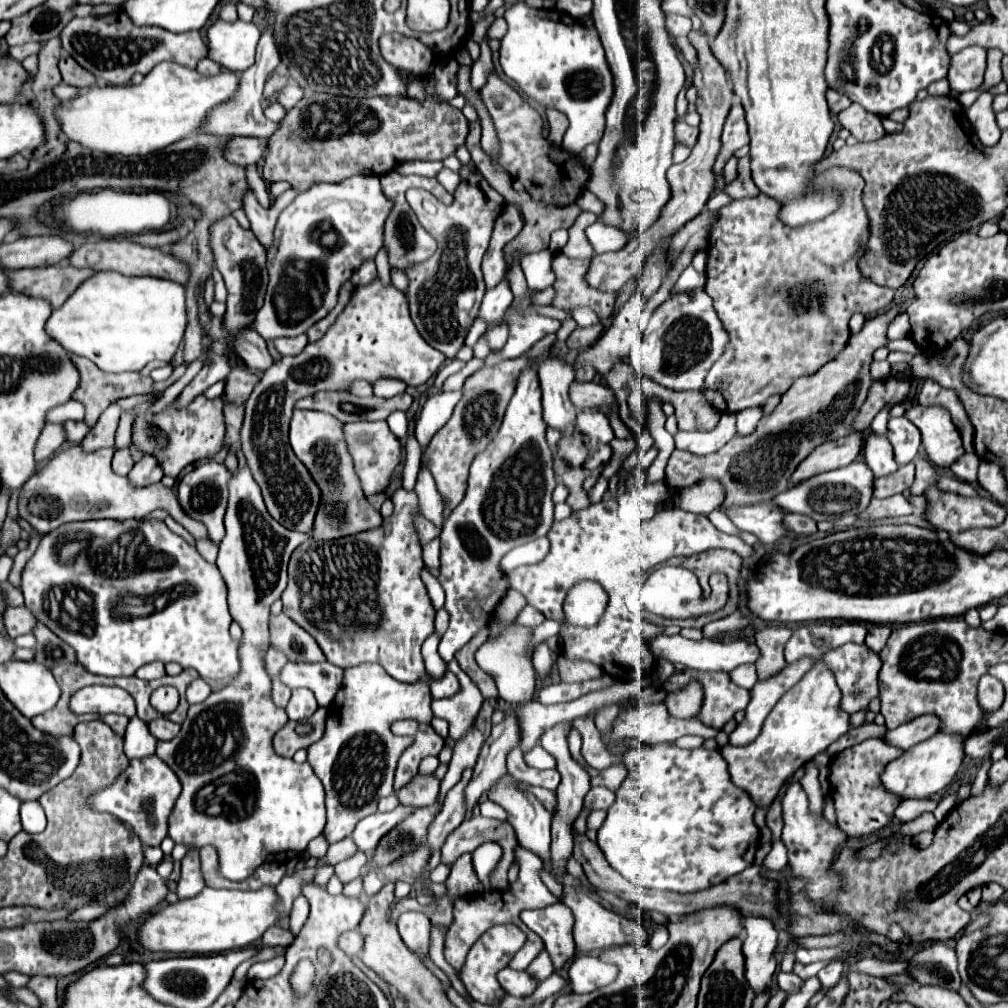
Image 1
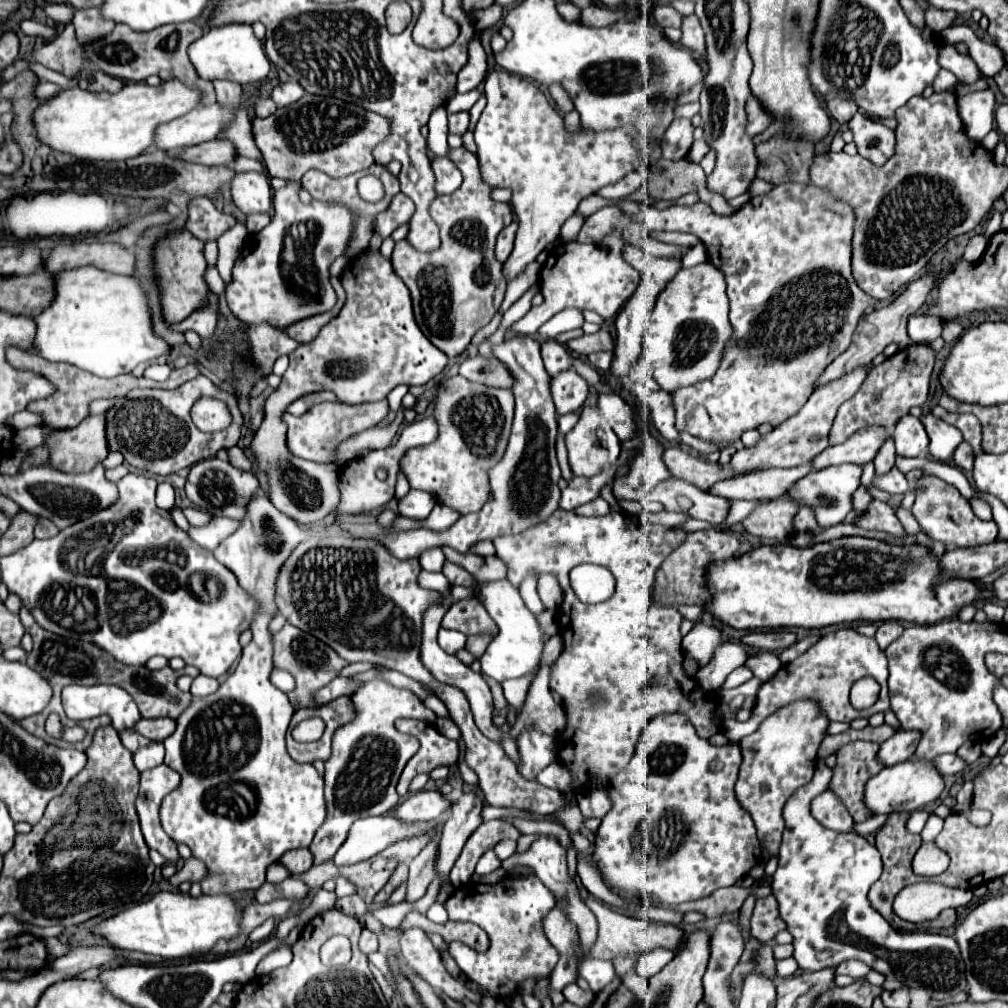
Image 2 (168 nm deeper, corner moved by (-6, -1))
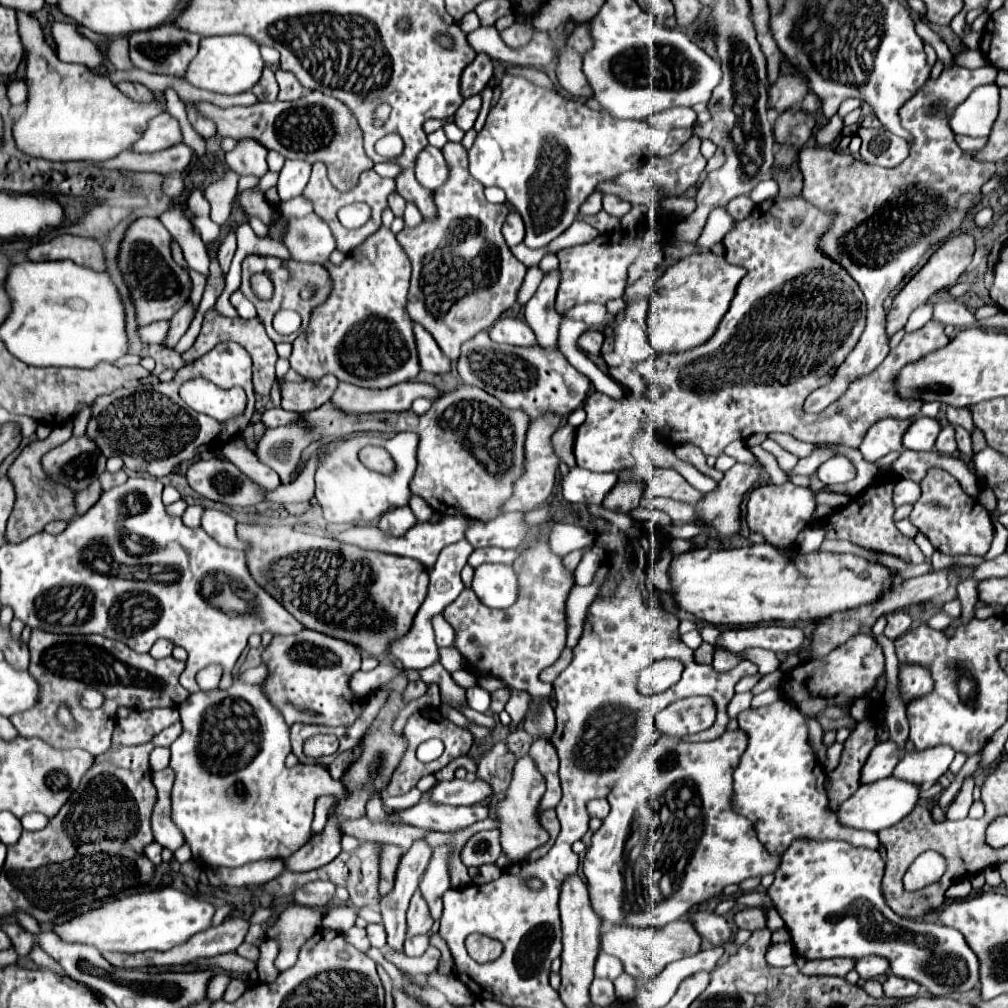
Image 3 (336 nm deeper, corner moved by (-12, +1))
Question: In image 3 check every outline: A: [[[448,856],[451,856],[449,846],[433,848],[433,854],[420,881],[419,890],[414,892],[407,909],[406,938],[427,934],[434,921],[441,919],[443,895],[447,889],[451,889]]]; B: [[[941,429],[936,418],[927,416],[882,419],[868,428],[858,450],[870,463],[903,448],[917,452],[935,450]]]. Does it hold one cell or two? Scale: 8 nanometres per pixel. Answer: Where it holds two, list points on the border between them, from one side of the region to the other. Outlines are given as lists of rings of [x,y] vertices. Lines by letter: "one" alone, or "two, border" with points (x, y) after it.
A: two, border (419, 889), (419, 893), (433, 921)
B: two, border (916, 417), (906, 427), (902, 436), (903, 447)

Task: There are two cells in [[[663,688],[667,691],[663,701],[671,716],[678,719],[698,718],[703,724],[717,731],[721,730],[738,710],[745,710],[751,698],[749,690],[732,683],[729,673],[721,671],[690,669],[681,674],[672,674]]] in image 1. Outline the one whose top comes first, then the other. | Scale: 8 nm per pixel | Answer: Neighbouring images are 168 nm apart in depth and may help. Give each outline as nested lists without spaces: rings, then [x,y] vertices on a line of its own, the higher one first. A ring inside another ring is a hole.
[[[690,669],[681,674],[672,674],[663,688],[665,691],[679,690],[695,679],[701,682],[704,693],[702,709],[697,718],[717,731],[721,730],[738,710],[745,710],[749,704],[749,690],[732,683],[727,672]]]
[[[695,680],[683,688],[675,691],[667,691],[664,704],[668,713],[678,719],[697,718],[702,709],[704,699],[701,682]]]

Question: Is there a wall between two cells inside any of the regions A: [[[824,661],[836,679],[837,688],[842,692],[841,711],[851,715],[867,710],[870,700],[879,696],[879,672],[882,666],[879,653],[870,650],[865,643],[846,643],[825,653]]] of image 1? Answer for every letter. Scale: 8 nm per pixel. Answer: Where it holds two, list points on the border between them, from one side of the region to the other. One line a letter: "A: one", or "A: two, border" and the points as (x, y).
A: one

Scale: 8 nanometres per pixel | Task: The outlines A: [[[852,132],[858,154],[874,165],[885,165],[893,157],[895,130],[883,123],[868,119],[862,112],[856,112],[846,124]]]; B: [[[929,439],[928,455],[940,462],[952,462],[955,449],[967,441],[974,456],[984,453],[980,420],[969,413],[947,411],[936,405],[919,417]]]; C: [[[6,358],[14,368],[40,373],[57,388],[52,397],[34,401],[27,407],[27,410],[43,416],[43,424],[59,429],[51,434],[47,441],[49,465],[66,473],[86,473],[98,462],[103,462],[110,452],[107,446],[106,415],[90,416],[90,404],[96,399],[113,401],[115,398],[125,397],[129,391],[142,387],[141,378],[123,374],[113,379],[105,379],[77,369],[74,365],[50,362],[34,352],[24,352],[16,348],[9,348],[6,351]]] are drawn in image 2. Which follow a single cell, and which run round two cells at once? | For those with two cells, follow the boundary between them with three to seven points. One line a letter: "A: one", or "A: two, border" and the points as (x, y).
A: one
B: two, border (929, 411), (953, 425), (961, 433), (964, 440)
C: two, border (89, 416), (73, 427), (59, 430)

